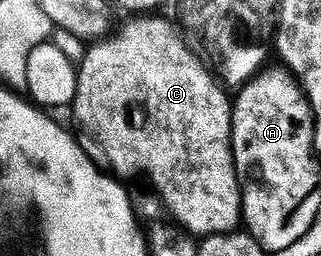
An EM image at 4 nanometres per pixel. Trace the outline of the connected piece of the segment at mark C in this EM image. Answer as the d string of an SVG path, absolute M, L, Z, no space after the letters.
M137 16L129 22L121 31L110 33L108 36L94 41L85 51L77 66L77 83L75 84L75 96L71 103L71 111L77 117L77 122L97 141L99 149L105 153L105 158L109 161L108 169L112 171L118 179L133 178L136 174L146 174L149 177L148 185L152 187L161 205L171 215L172 221L178 226L189 231L194 236L204 236L206 234L227 234L236 231L242 225L241 221L241 186L237 183L237 173L233 163L233 149L229 143L229 133L231 132L231 98L226 87L218 82L210 74L209 69L197 59L196 53L185 47L185 42L180 38L178 31L164 17L158 16Z

